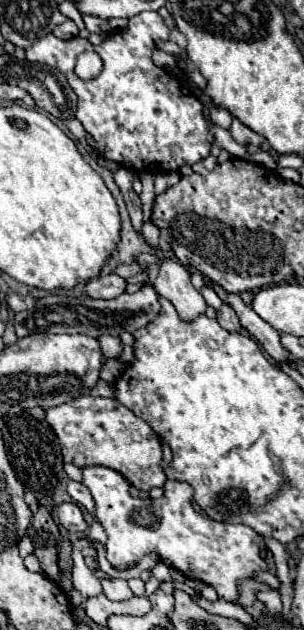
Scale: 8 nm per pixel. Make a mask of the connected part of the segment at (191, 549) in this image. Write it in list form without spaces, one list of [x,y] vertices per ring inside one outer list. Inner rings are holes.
[[[106,466],[82,468],[84,484],[90,488],[96,502],[96,518],[108,534],[108,560],[116,568],[128,568],[140,562],[142,556],[154,552],[160,560],[188,578],[196,578],[212,586],[220,600],[236,604],[238,580],[254,578],[256,572],[268,570],[260,556],[264,538],[244,524],[216,522],[194,510],[194,490],[188,482],[166,482],[164,496],[156,500],[142,500],[130,496],[128,480]]]

